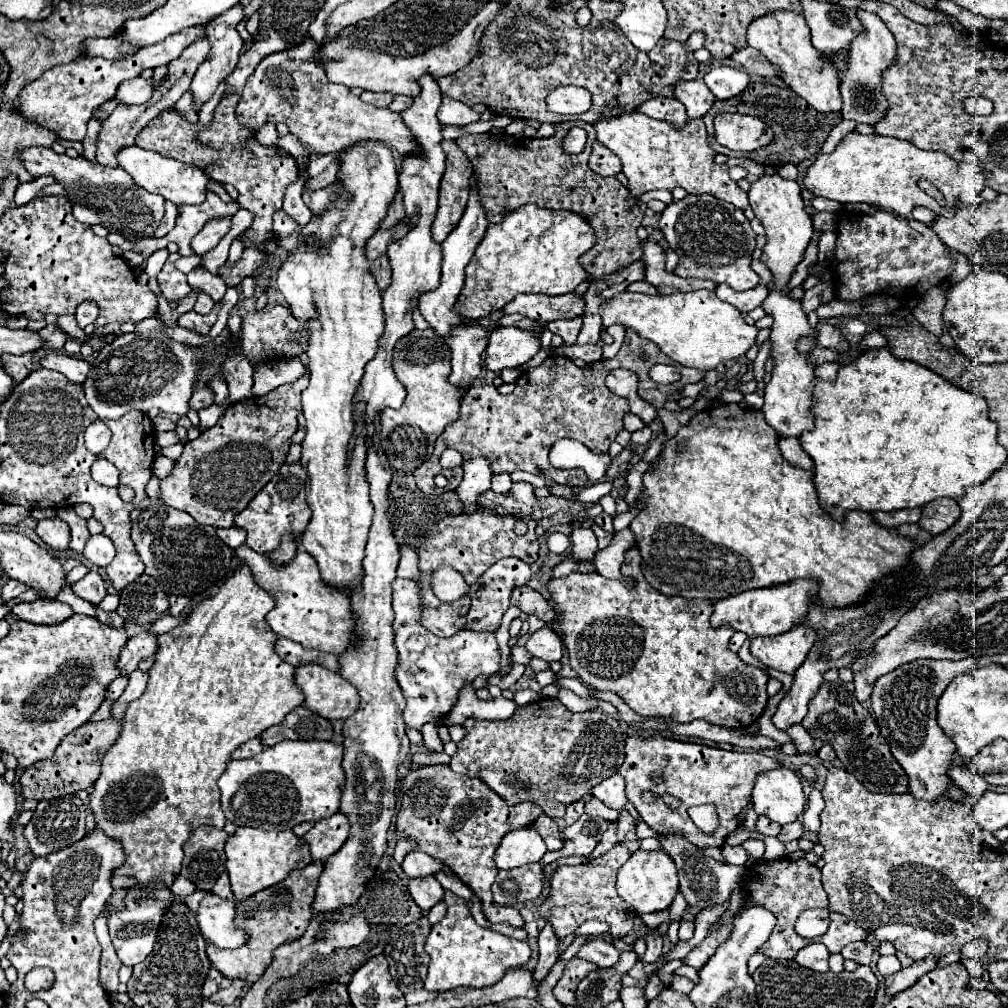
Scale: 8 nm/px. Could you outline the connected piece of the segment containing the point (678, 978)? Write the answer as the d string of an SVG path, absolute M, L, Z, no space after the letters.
M672 975L672 985L670 985L670 989L672 989L672 991L688 993L688 991L692 991L692 987L694 987L694 983L692 983L688 977L682 977L682 975Z

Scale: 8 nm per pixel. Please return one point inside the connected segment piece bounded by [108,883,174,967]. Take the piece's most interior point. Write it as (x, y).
(133, 931)

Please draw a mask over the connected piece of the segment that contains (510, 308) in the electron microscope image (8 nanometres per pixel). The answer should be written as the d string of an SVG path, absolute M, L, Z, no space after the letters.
M520 293L516 295L510 303L506 303L500 309L502 315L512 315L520 313L524 317L536 319L540 323L548 323L552 319L562 319L562 317L578 317L584 313L584 299L576 297L574 293L568 295L558 295L558 297L548 297L548 295L534 295L534 293Z

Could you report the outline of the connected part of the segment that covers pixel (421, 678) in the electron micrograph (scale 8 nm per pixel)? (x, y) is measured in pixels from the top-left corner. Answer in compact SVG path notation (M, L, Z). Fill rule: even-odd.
M396 577L392 583L394 589L394 643L398 649L398 667L396 679L406 695L404 721L410 729L422 729L424 723L440 721L456 705L458 693L462 687L470 685L478 675L492 677L500 667L500 653L494 633L476 633L462 629L456 635L442 639L422 627L422 593L420 585L412 579Z

